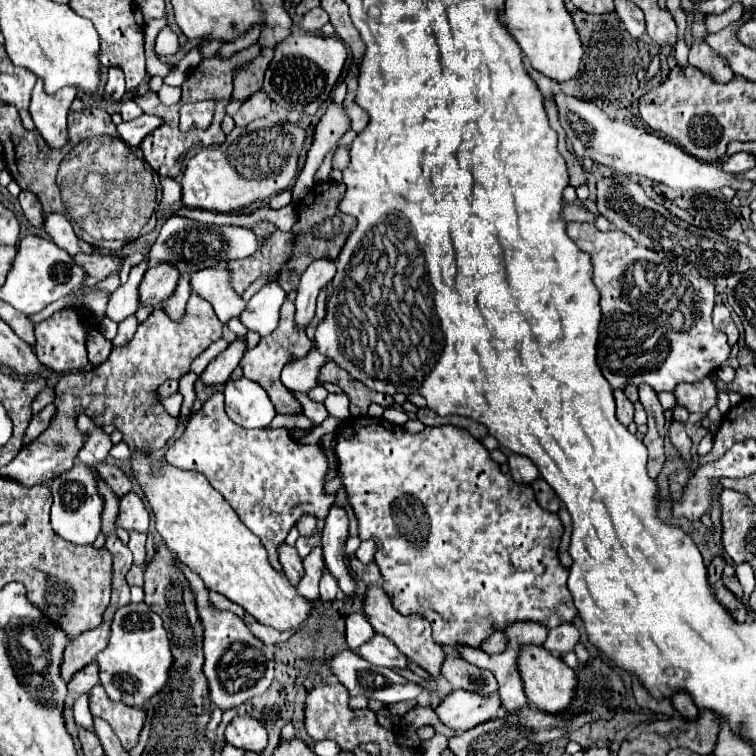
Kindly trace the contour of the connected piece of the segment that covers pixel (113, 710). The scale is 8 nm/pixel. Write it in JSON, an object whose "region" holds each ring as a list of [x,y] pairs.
{"region":[[[96,685],[90,691],[88,699],[90,699],[90,713],[94,717],[104,719],[122,741],[122,747],[130,751],[138,741],[138,731],[142,729],[142,709],[126,707],[126,703],[116,703],[108,699],[106,691],[100,685]]]}

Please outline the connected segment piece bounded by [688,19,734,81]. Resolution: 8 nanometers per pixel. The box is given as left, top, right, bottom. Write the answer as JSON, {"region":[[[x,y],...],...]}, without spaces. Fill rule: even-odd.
{"region":[[[694,19],[692,21],[692,47],[690,47],[688,63],[702,69],[704,73],[710,73],[714,81],[730,81],[734,73],[728,65],[728,59],[712,51],[710,45],[706,43],[706,37],[708,37],[708,29],[706,29],[704,19]]]}

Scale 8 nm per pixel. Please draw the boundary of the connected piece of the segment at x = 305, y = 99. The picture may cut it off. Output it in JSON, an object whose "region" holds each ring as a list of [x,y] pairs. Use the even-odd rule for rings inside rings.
{"region":[[[292,33],[274,51],[274,59],[264,77],[264,91],[282,109],[296,109],[314,115],[328,101],[348,59],[348,45],[340,37]]]}

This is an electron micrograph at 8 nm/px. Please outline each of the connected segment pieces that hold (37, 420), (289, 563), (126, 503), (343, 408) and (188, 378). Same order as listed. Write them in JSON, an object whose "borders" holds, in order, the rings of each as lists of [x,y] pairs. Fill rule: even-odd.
{"borders":[[[[48,405],[48,407],[44,407],[40,413],[32,415],[32,421],[30,421],[30,425],[28,425],[28,429],[26,429],[22,441],[24,441],[24,443],[30,443],[34,437],[38,437],[42,431],[46,431],[46,427],[50,425],[52,415],[54,415],[54,405]]],[[[284,543],[278,553],[280,553],[280,563],[282,563],[282,569],[284,569],[288,581],[296,587],[300,583],[300,579],[304,577],[304,567],[302,567],[302,559],[300,559],[298,551]]],[[[130,491],[120,499],[120,513],[118,513],[118,527],[126,531],[148,531],[148,511],[142,499]]],[[[328,395],[324,401],[328,415],[338,417],[338,419],[346,419],[350,415],[350,403],[348,399],[340,399],[340,395]]],[[[192,371],[186,373],[186,375],[180,379],[180,393],[182,393],[182,397],[184,397],[180,421],[186,421],[186,417],[188,417],[188,413],[190,413],[190,407],[192,407],[192,403],[194,403],[194,397],[196,397],[196,393],[194,393],[194,383],[196,383],[196,379],[198,379],[198,375],[192,373]]]]}

